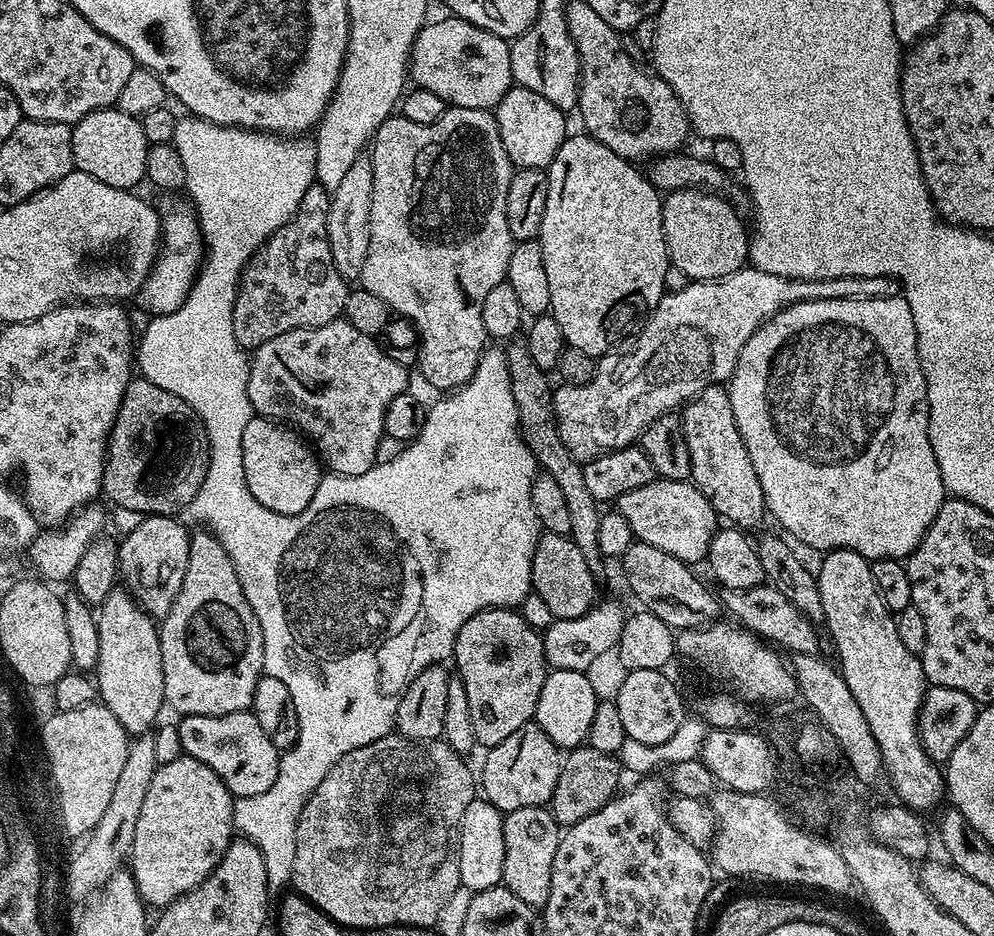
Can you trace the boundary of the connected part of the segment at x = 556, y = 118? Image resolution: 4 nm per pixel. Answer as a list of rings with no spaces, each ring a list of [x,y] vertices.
[[[513,86],[496,105],[494,115],[498,130],[502,134],[502,146],[506,146],[506,154],[512,159],[513,165],[516,168],[547,169],[566,138],[565,113],[558,106],[554,106],[554,102],[542,98],[542,94]]]

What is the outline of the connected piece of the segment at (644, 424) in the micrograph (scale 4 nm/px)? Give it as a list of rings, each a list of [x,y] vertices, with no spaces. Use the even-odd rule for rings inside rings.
[[[745,266],[721,280],[689,282],[684,289],[665,294],[647,313],[648,321],[640,332],[640,345],[629,352],[613,350],[597,359],[594,378],[585,384],[564,384],[552,394],[552,415],[556,417],[558,434],[566,442],[566,450],[581,462],[592,460],[619,448],[633,447],[640,435],[659,416],[675,413],[711,384],[723,385],[732,379],[734,366],[742,346],[750,342],[750,334],[775,312],[797,304],[800,300],[877,300],[901,295],[902,288],[891,276],[838,277],[829,280],[787,280],[776,274]]]

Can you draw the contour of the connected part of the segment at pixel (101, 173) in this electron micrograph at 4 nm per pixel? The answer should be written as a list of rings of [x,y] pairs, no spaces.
[[[115,106],[110,108],[99,108],[86,118],[82,118],[72,128],[72,162],[79,171],[90,174],[90,178],[98,178],[98,182],[106,182],[106,186],[115,188],[135,189],[139,180],[145,179],[146,154],[149,150],[149,142],[146,134],[142,134],[142,126],[139,119],[126,114]]]

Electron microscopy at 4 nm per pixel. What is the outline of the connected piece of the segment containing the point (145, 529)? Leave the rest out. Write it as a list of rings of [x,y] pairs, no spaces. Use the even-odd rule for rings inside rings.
[[[145,515],[128,532],[125,540],[119,541],[122,584],[131,592],[132,599],[153,618],[163,618],[170,610],[178,590],[182,590],[182,578],[186,578],[186,562],[190,558],[189,529],[179,524],[175,515]]]

